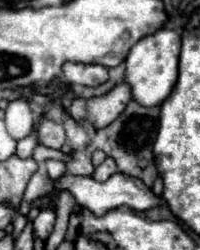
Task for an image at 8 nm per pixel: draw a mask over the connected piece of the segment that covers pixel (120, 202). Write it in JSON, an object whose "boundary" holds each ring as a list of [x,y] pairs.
{"boundary":[[[65,174],[59,182],[55,182],[55,186],[59,186],[59,190],[69,190],[75,196],[75,202],[81,208],[89,208],[97,216],[101,216],[101,214],[105,214],[109,210],[121,208],[121,206],[145,212],[145,210],[149,210],[153,206],[159,206],[163,202],[163,196],[155,194],[155,204],[153,204],[153,190],[147,188],[147,184],[143,184],[143,180],[127,176],[127,174],[115,174],[107,182],[97,182],[95,178],[81,178],[81,176]]]}

